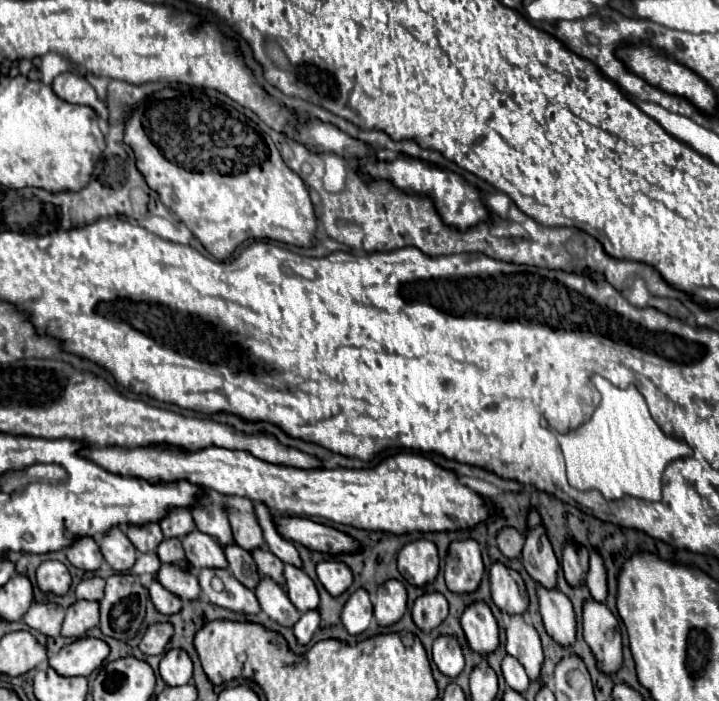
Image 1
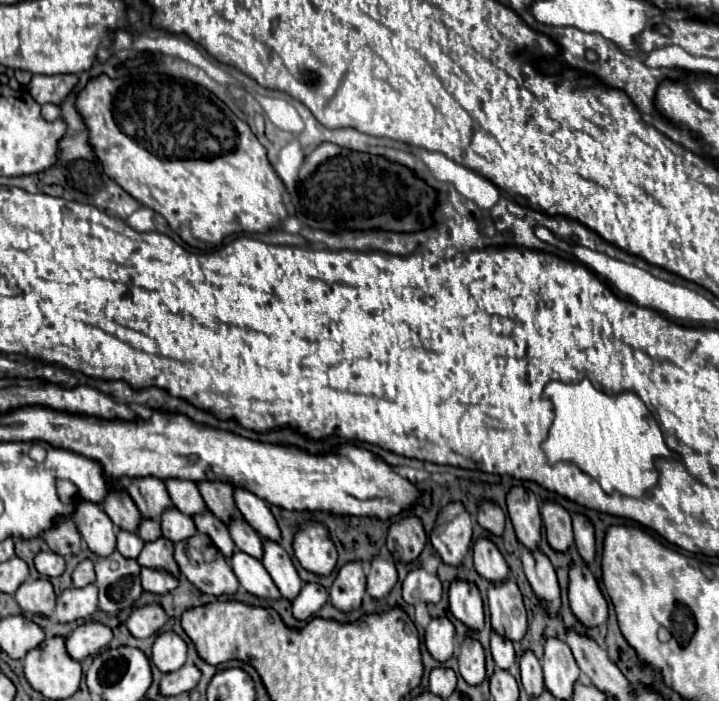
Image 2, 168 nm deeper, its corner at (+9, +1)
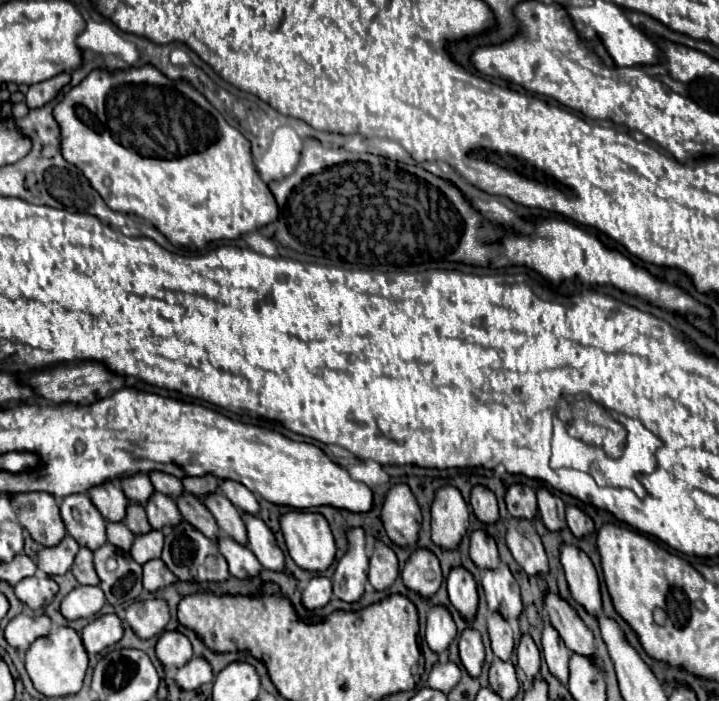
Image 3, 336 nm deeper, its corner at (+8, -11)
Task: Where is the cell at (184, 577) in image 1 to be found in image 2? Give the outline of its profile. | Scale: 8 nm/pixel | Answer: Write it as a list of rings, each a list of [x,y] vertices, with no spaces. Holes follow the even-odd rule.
[[[167,538],[147,542],[137,562],[143,568],[161,568],[163,572],[169,572],[171,576],[177,576],[177,578],[181,576],[181,570],[177,568],[177,562],[173,560],[173,542],[169,542]]]

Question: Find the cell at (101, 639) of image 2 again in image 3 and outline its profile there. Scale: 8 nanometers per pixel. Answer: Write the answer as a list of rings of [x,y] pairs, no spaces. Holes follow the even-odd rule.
[[[102,614],[82,630],[82,640],[88,652],[102,652],[124,636],[124,626],[118,614]]]

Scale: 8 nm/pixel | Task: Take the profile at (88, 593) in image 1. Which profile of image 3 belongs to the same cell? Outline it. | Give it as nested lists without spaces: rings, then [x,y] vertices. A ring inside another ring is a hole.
[[[80,548],[80,552],[74,558],[72,564],[72,574],[80,584],[98,584],[98,574],[94,572],[94,562],[92,562],[92,550],[90,548]]]

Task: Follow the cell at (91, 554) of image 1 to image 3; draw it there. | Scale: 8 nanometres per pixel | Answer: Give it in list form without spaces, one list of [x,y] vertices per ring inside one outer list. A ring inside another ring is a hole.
[[[48,492],[14,494],[10,504],[18,516],[18,522],[38,544],[56,546],[66,536],[58,504]]]

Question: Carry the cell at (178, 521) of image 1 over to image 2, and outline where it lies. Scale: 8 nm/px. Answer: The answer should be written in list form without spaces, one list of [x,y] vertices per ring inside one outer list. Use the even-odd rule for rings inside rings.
[[[147,476],[141,480],[131,480],[127,484],[127,492],[133,498],[133,502],[137,504],[141,516],[147,520],[161,520],[161,512],[165,512],[165,508],[173,506],[173,502],[169,500],[165,482],[153,478],[153,476]]]

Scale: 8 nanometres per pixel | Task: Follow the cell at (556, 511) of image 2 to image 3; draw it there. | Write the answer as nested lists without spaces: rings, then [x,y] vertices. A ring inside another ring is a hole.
[[[540,488],[536,494],[538,494],[538,510],[540,510],[540,516],[546,528],[552,532],[564,528],[566,524],[564,502],[558,496],[554,496],[548,488]]]

